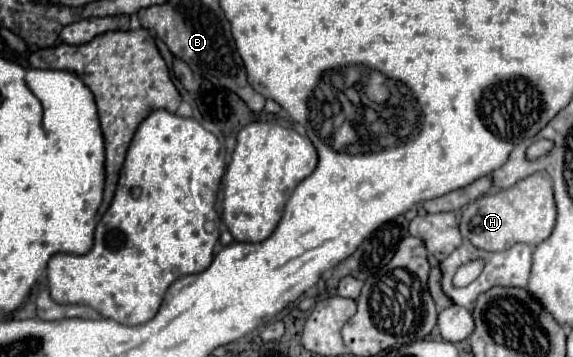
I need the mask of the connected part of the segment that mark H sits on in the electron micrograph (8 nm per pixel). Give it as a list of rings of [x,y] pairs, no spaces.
[[[536,172],[508,190],[498,190],[470,202],[460,216],[460,234],[480,250],[504,250],[524,242],[538,246],[552,234],[556,224],[556,202],[552,178],[546,172]]]

